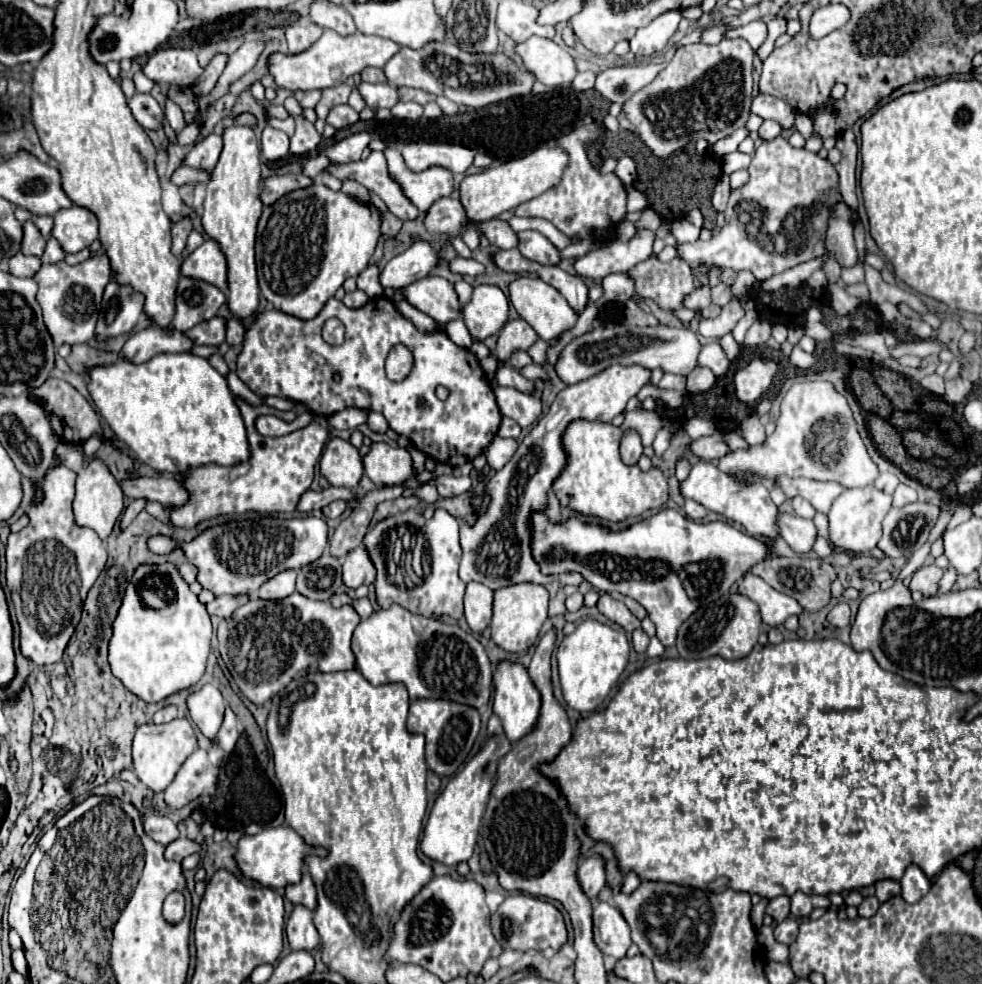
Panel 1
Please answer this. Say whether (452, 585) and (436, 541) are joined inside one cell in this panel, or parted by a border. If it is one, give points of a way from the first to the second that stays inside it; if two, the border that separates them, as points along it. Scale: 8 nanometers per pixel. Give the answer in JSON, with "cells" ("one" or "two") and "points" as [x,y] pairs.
{"cells":"one","points":[[451,591],[440,584]]}

